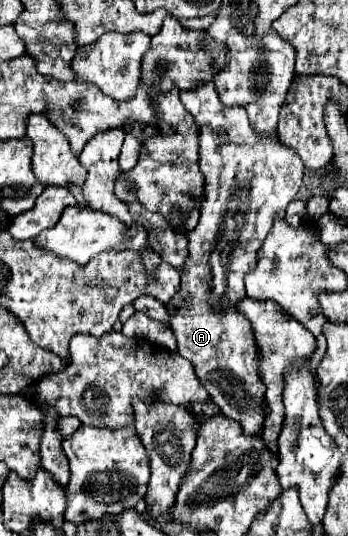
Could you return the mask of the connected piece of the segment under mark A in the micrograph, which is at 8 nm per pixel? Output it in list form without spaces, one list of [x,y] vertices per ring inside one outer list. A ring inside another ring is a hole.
[[[204,83],[202,87],[194,87],[194,91],[180,93],[182,105],[194,115],[196,123],[200,125],[200,171],[206,177],[206,199],[200,207],[200,221],[196,229],[188,235],[190,239],[190,259],[186,259],[186,271],[182,271],[182,285],[180,291],[170,299],[166,309],[172,317],[172,331],[178,341],[178,353],[186,357],[196,371],[198,381],[208,391],[210,399],[220,407],[222,415],[234,419],[242,425],[246,435],[260,435],[264,427],[264,393],[266,385],[258,373],[260,365],[260,351],[254,339],[254,331],[250,321],[238,313],[236,305],[240,299],[246,297],[244,291],[244,277],[256,267],[258,249],[262,247],[266,235],[272,229],[276,217],[284,217],[288,203],[296,197],[302,177],[304,177],[304,163],[296,155],[294,149],[280,143],[276,135],[264,135],[256,131],[242,107],[224,107],[214,85]],[[224,239],[224,273],[226,273],[226,291],[218,305],[210,303],[212,293],[212,267],[210,255],[216,249],[218,241]]]

